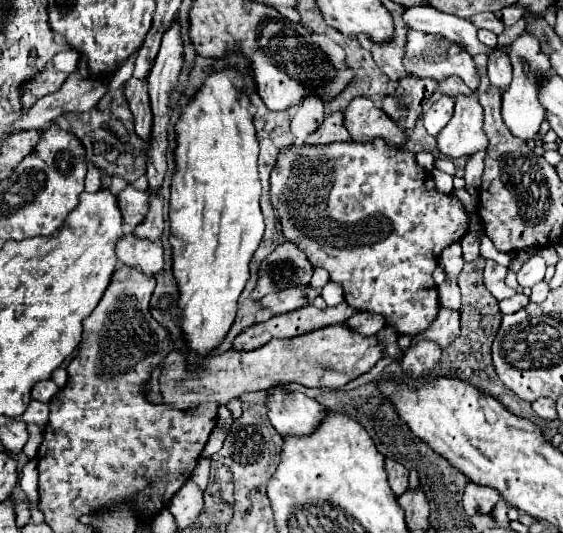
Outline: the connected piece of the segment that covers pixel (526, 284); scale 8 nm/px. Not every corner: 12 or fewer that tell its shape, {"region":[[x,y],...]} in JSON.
{"region":[[532,257],[517,272],[520,287],[530,289],[544,279],[546,263]]}

